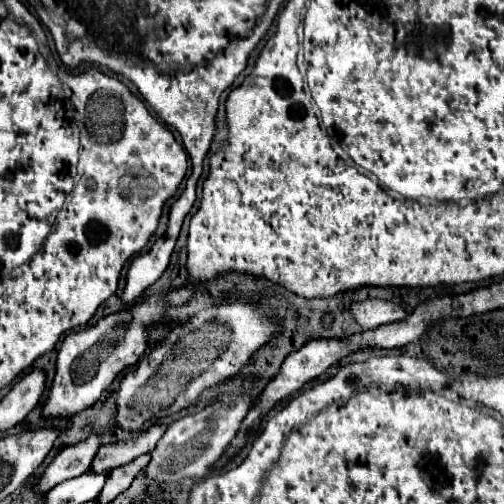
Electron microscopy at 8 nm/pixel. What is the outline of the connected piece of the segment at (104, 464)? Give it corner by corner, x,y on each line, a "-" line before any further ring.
152,426
150,430
140,432
140,436
132,438
128,442
116,442
116,444
102,446
96,452
88,470
92,474
100,474
100,472
108,472
112,468
118,468
122,464
128,464
134,458
138,458
140,454
152,452
152,448
156,446
156,442
160,440
160,436
164,432
166,432
166,426

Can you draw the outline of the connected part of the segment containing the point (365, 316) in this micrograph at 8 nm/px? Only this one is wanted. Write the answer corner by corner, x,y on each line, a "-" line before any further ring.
364,300
364,302
354,302
350,308
354,320
364,328
364,330
374,330
384,324
392,324
398,320
406,318
406,310
394,302
388,300

